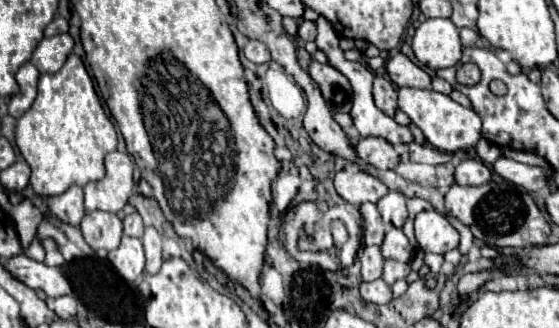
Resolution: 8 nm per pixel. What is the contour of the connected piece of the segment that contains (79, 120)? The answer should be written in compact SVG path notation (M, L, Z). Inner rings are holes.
M70 54L66 64L56 74L42 74L38 82L38 96L30 110L18 120L16 124L16 144L24 156L24 160L32 168L30 186L40 196L56 196L66 192L72 184L86 186L92 180L104 178L104 156L112 150L116 150L116 128L106 116L92 78L88 78L86 66L80 60L80 56Z

